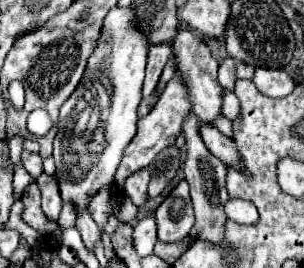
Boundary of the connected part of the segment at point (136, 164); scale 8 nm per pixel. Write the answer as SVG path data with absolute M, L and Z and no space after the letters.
M172 78L166 84L166 88L164 88L160 100L156 102L156 106L150 110L150 114L138 120L138 132L132 138L132 142L126 146L124 158L122 158L122 162L120 162L118 170L116 170L116 182L114 184L116 184L118 190L122 190L124 178L128 178L128 174L134 174L136 170L146 168L156 158L156 154L160 150L164 150L164 148L168 148L168 146L172 146L176 142L178 134L182 132L184 114L188 114L188 112L190 112L190 102L186 98L186 88L178 78Z

